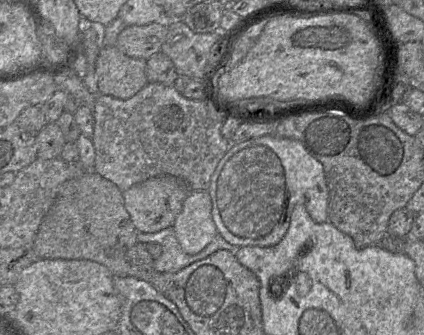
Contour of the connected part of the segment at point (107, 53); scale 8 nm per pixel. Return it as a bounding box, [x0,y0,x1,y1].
[95,46,149,100]

